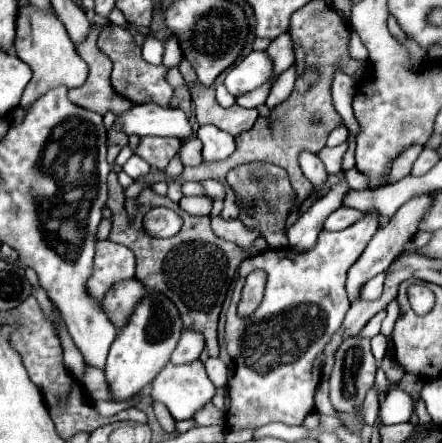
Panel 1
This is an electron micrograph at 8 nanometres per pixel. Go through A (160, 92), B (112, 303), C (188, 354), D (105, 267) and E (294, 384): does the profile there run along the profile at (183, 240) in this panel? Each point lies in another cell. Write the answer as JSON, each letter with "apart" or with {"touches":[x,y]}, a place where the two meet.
{"A":"apart","B":{"touches":[141,283]},"C":{"touches":[199,333]},"D":{"touches":[128,248]},"E":{"touches":[244,259]}}

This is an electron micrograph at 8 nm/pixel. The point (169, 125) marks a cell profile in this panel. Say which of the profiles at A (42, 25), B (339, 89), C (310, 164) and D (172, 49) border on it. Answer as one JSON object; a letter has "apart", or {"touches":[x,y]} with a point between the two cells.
{"A":"apart","B":"apart","C":"apart","D":"apart"}

